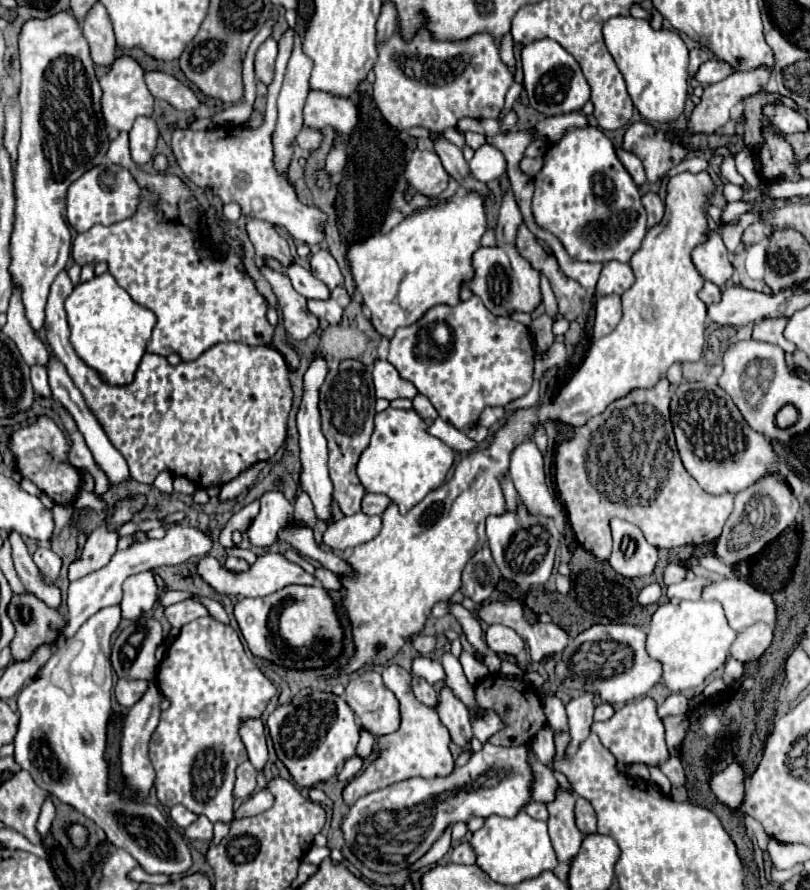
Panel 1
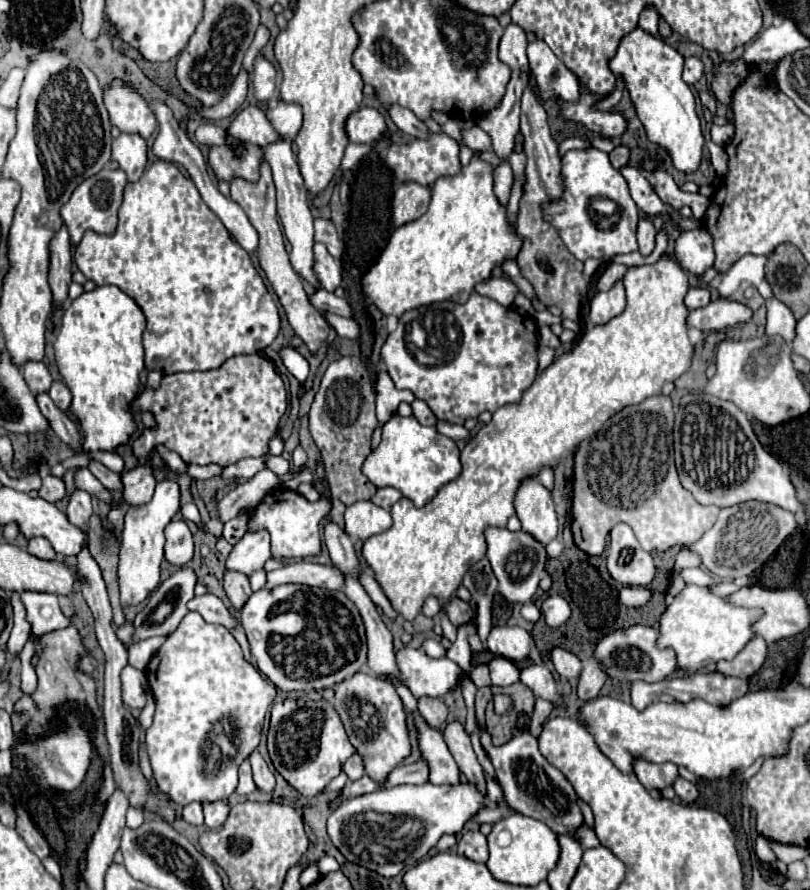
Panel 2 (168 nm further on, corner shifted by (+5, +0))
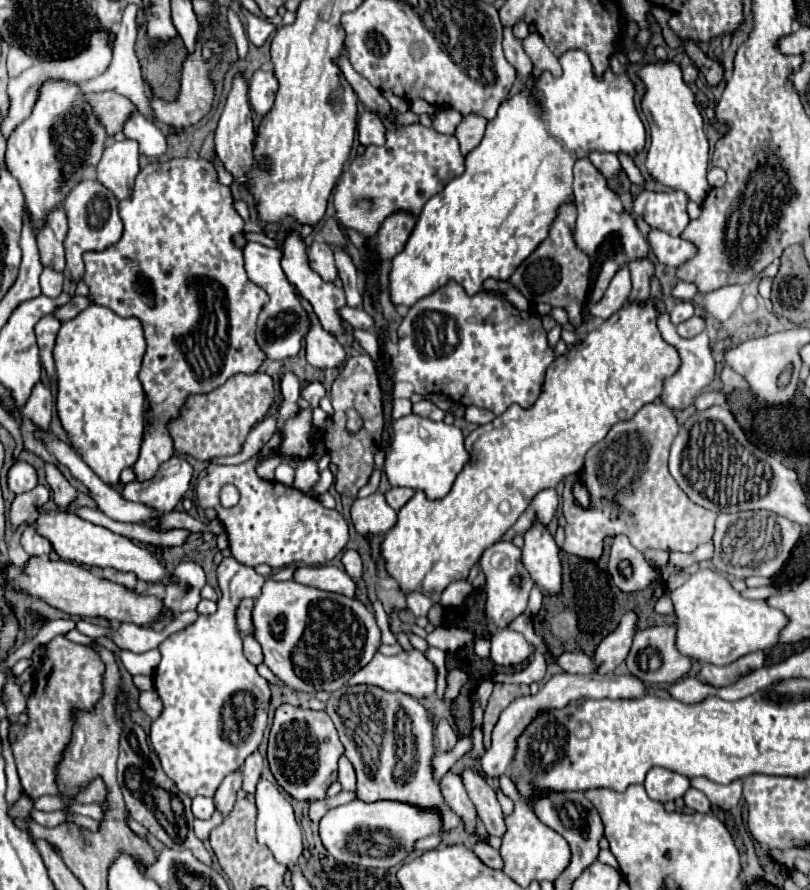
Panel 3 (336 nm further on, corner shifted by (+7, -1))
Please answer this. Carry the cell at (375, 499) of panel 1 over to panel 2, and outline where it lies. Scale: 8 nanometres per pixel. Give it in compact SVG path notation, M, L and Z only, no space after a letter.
M385 487L385 489L379 489L379 491L373 495L371 503L379 505L379 507L383 507L383 509L389 509L389 507L391 507L395 501L399 501L399 499L401 499L401 493L399 493L397 489Z

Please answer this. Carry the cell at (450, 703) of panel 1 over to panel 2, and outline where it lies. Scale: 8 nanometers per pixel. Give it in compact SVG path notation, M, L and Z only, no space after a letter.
M459 721L447 723L447 727L443 727L443 739L445 739L451 755L455 757L459 769L465 773L465 777L469 781L475 781L479 785L479 789L485 789L483 767L479 765L479 761L473 753L469 733L465 731L465 727Z

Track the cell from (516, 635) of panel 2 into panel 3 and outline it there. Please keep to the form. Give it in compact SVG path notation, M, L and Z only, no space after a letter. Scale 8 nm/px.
M499 630L491 638L491 660L499 666L521 664L531 656L531 646L523 638L523 634L515 630Z

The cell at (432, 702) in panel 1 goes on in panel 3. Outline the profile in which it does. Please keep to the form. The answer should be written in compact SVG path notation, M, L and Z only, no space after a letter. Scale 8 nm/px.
M439 720L435 724L435 738L437 738L437 748L441 752L449 752L457 744L457 734L445 720Z

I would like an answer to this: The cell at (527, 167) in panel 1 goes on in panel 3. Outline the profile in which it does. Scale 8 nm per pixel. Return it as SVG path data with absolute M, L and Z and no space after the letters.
M593 152L589 156L589 160L593 162L593 166L605 176L605 178L613 178L621 172L621 164L617 160L615 154L601 154L601 152Z

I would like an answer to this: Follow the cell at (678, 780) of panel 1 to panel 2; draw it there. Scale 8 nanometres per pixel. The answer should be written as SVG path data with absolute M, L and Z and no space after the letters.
M683 777L675 779L673 789L675 789L677 797L681 797L681 799L683 799L683 801L687 801L687 803L691 803L691 801L695 801L695 799L697 799L697 787L695 787L693 783L685 781Z

